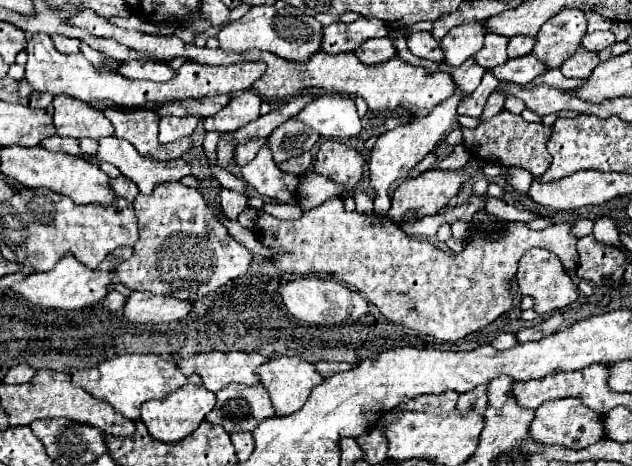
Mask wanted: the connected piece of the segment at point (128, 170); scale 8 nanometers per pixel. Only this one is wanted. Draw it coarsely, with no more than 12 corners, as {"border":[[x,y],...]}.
{"border":[[98,140],[88,162],[110,162],[146,196],[190,174],[182,158],[140,156],[128,140]]}

